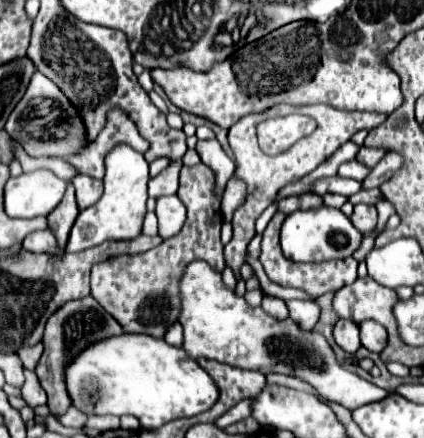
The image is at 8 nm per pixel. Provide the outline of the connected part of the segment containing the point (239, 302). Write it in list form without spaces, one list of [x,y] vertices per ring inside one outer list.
[[[195,260],[191,264],[185,266],[183,276],[179,280],[179,294],[181,294],[181,314],[179,314],[179,322],[183,326],[183,350],[189,358],[199,360],[199,358],[207,358],[207,360],[217,360],[235,368],[243,368],[243,370],[257,370],[261,374],[285,374],[285,376],[295,376],[299,380],[309,382],[325,400],[337,402],[349,410],[355,410],[363,404],[369,402],[379,402],[381,398],[387,398],[389,392],[359,378],[357,374],[349,372],[347,368],[343,368],[337,362],[337,356],[331,348],[331,344],[327,342],[327,338],[321,332],[313,332],[313,330],[303,330],[295,320],[285,318],[285,320],[277,320],[271,314],[267,314],[261,306],[249,306],[245,302],[243,296],[237,296],[235,290],[231,290],[229,286],[225,286],[221,272],[213,270],[207,262],[203,260]]]

